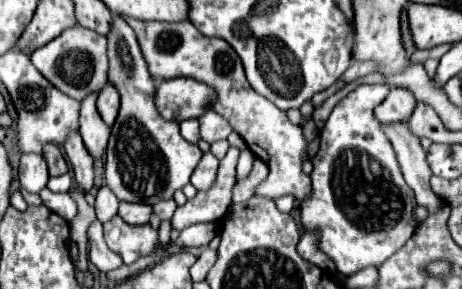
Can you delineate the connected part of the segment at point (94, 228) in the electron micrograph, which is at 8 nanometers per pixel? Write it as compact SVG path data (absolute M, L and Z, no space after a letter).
M96 220L90 228L88 228L88 260L100 270L100 272L110 272L120 268L124 262L106 246L104 238L102 238L102 224Z

